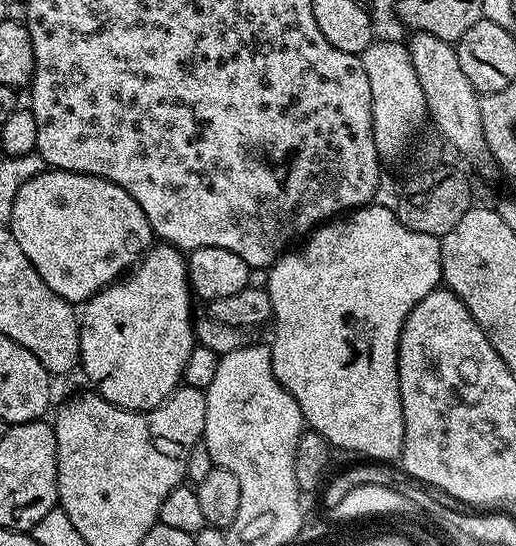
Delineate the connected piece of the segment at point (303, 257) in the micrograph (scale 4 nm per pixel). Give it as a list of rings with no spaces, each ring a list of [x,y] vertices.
[[[371,204],[351,210],[345,216],[339,216],[313,231],[301,243],[302,250],[291,249],[282,255],[273,266],[269,267],[270,279],[264,282],[264,288],[270,293],[272,300],[272,327],[274,326],[274,342],[270,346],[272,368],[276,380],[289,392],[292,400],[300,404],[305,425],[320,436],[324,436],[331,447],[351,450],[354,454],[363,454],[363,459],[377,460],[382,464],[390,464],[394,458],[401,459],[404,444],[404,416],[400,400],[400,376],[398,375],[398,341],[402,325],[407,316],[428,296],[428,292],[439,289],[442,282],[442,240],[436,235],[425,235],[407,228],[390,206]]]

